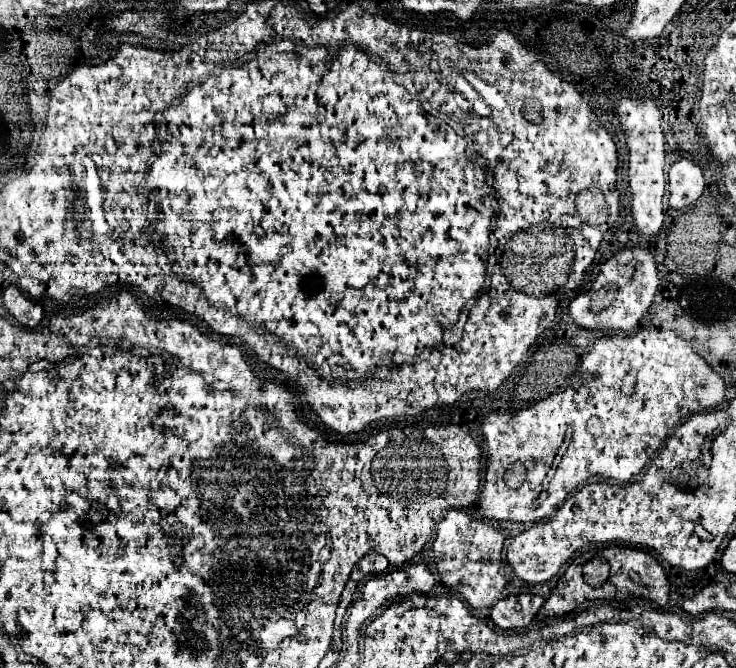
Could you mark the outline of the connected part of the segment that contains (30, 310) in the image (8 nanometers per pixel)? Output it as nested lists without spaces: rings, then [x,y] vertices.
[[[11,284],[11,286],[5,290],[3,302],[5,302],[7,310],[11,312],[11,316],[13,316],[19,324],[23,324],[25,328],[35,328],[35,326],[41,322],[41,318],[43,318],[43,306],[27,300],[15,284]]]

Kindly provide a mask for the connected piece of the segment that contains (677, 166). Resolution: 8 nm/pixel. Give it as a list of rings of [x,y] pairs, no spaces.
[[[689,158],[677,160],[669,170],[669,188],[671,188],[669,204],[673,208],[685,208],[693,204],[703,194],[705,188],[701,168]]]

